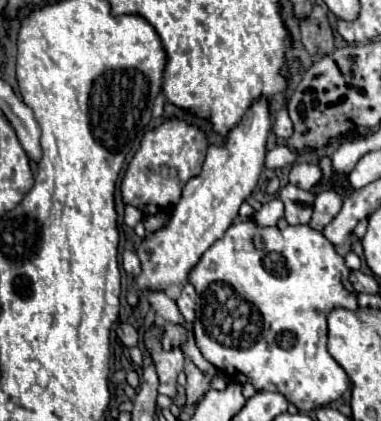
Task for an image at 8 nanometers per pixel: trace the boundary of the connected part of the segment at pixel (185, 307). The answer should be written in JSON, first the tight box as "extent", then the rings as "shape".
{"extent":[177,284,197,324],"shape":[[[185,284],[181,290],[181,296],[177,298],[177,306],[189,324],[193,324],[193,320],[195,320],[195,298],[197,298],[197,294],[191,284]]]}

